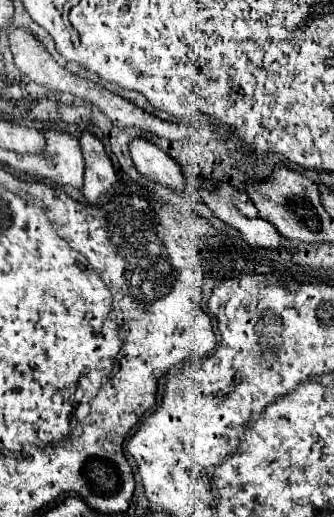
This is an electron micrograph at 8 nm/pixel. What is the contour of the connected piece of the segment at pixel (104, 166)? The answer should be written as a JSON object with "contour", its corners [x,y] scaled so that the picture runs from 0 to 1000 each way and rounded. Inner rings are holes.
{"contour":[[[251,255],[240,267],[246,298],[251,298],[251,364],[246,375],[263,395],[287,398],[311,379],[335,375],[353,360],[353,344],[329,306],[311,294],[311,282],[293,267]]]}

